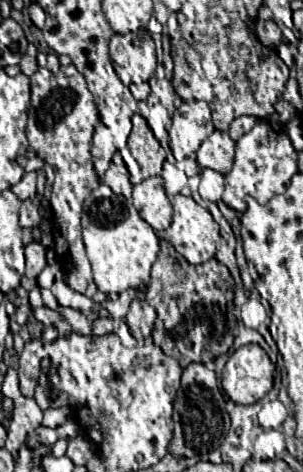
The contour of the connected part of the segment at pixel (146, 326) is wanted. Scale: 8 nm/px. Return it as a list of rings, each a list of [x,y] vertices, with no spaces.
[[[135,299],[135,301],[131,303],[131,309],[129,309],[125,321],[127,321],[127,325],[129,325],[131,335],[133,335],[139,343],[143,343],[143,339],[151,335],[155,317],[157,317],[155,309],[153,309],[145,299]]]

